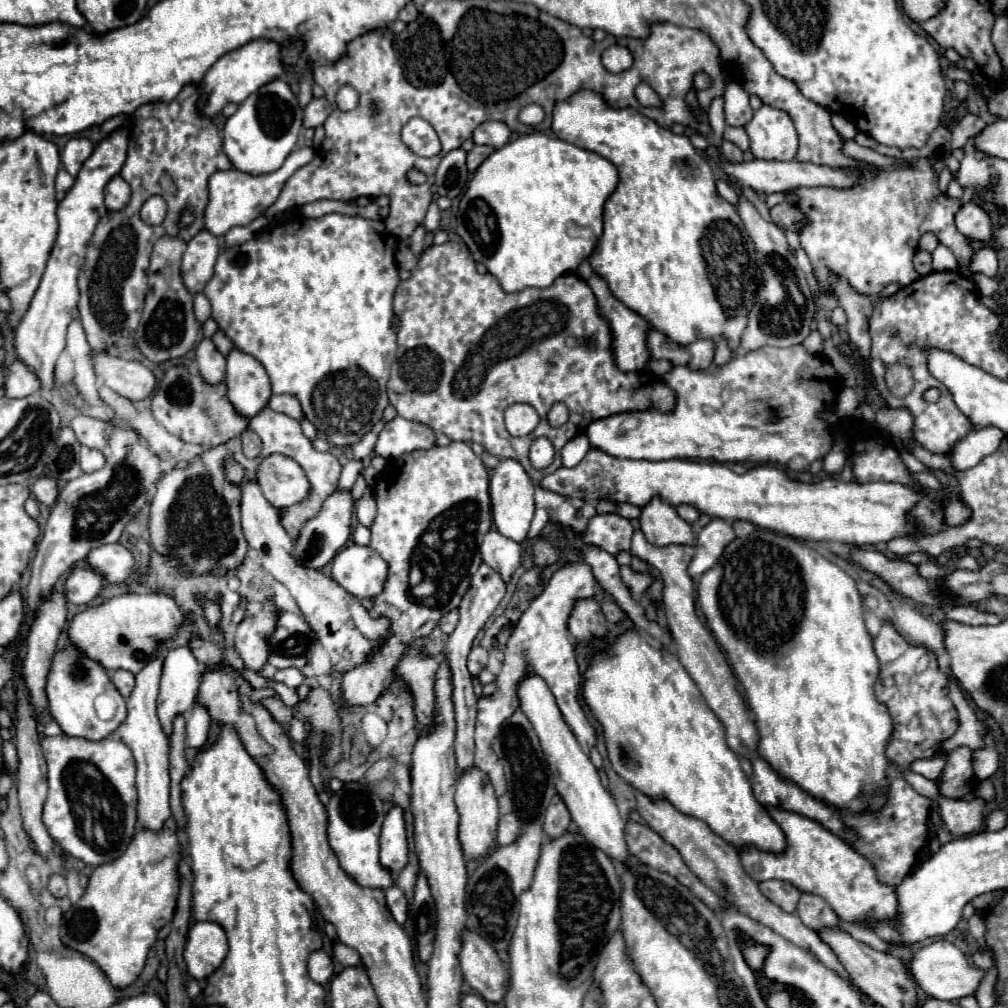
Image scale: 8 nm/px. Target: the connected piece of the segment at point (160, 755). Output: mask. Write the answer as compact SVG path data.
M155 654L143 670L135 674L133 694L127 698L127 718L117 728L119 738L131 748L137 762L137 822L141 830L161 830L165 820L171 816L169 808L169 738L161 730L157 718L157 694L159 694L159 678L161 678L163 654Z

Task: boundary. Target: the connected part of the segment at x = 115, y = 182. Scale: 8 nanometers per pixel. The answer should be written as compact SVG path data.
M115 176L105 188L105 206L107 206L107 210L109 212L123 210L127 206L129 198L131 198L129 184L121 176Z

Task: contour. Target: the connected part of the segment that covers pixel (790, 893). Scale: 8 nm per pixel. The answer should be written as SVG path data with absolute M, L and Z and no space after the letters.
M765 880L759 884L759 888L771 902L779 904L785 912L795 912L801 892L793 884L783 880Z

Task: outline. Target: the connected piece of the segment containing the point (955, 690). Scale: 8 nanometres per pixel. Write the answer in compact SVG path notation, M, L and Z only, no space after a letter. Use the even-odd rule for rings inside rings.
M949 676L949 696L959 712L959 730L949 740L945 740L941 748L945 752L951 752L959 746L967 746L971 750L981 748L983 746L983 726L981 726L979 718L975 716L973 708L969 708L967 700L953 676Z

